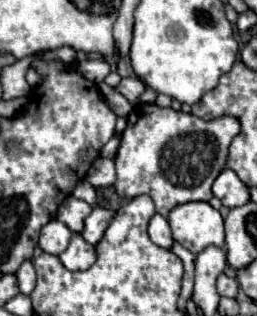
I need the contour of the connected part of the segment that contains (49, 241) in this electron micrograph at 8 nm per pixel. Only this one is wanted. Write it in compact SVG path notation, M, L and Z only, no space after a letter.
M52 220L48 222L42 232L40 232L40 248L46 252L46 254L54 254L54 256L60 256L66 248L68 248L68 242L72 238L72 232L68 230L68 226L64 226L62 222L58 220Z

